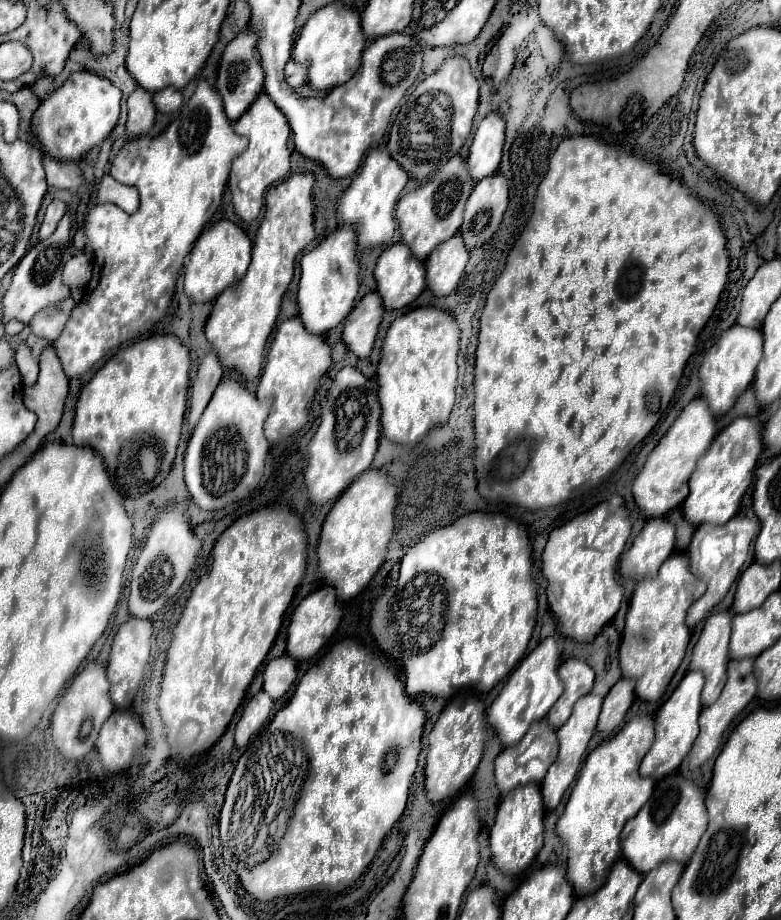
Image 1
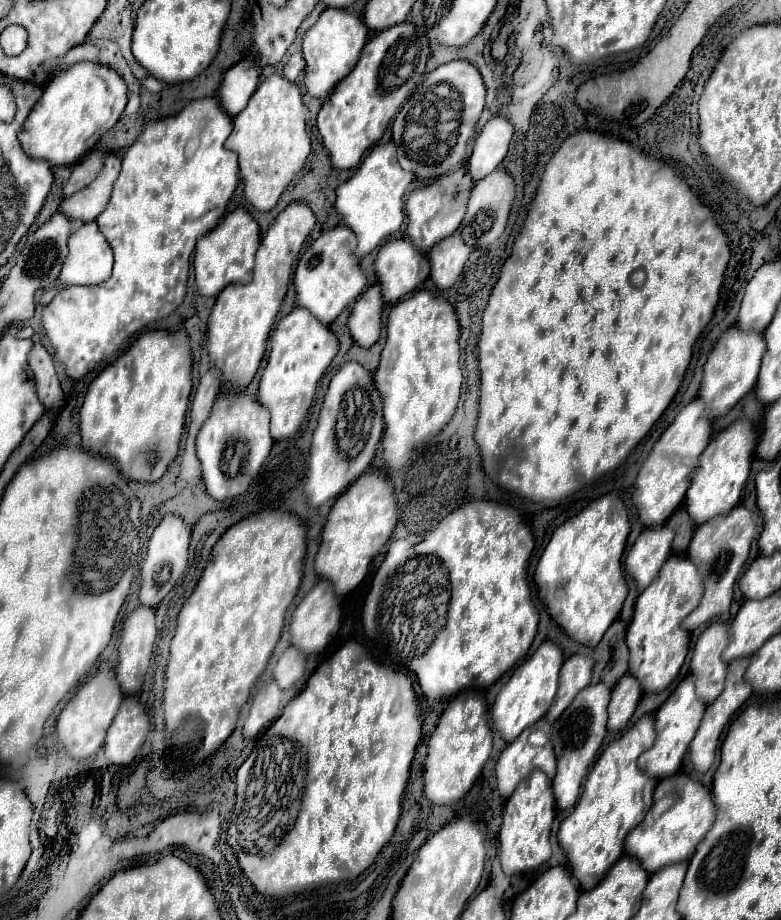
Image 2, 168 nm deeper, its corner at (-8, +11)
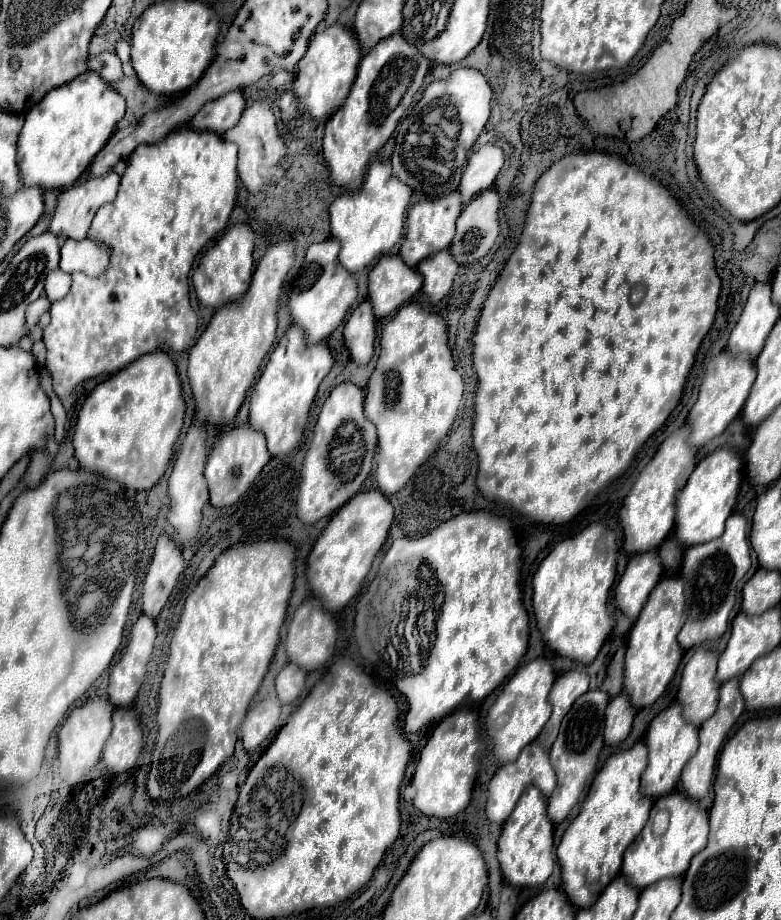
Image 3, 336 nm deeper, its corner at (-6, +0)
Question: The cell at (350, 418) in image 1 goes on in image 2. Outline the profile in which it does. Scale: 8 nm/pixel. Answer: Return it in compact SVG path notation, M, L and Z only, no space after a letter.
M358 362L344 364L328 386L312 438L304 494L314 508L340 496L370 466L382 432L382 398L374 386L372 372Z

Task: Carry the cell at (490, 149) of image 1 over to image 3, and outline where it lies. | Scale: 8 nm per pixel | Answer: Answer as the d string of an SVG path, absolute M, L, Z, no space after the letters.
M484 145L478 151L474 151L468 159L468 165L464 169L458 187L462 195L462 203L468 205L468 201L472 201L478 193L490 189L502 165L504 165L504 153L500 147Z

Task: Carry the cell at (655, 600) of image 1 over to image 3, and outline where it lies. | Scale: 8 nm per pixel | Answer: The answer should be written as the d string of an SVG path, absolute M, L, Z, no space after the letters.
M664 577L650 593L640 617L636 619L628 635L626 665L624 665L624 693L628 693L636 709L652 705L664 693L670 679L674 677L684 653L676 639L684 621L686 621L684 583L676 577Z

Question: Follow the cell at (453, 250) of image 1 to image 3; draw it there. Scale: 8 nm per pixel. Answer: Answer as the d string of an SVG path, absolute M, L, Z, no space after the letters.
M440 251L420 261L416 269L424 277L422 291L432 303L438 303L452 287L452 281L458 271L458 263L452 261L452 255L448 251Z

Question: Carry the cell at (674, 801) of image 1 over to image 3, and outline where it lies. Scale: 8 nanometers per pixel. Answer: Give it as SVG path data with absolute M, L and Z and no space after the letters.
M670 793L656 801L652 815L660 809L670 811L670 827L664 835L656 837L652 833L652 819L646 823L644 831L636 837L636 841L626 849L622 861L622 877L636 889L644 889L664 877L682 877L696 853L700 853L708 843L708 813L702 811L692 799Z

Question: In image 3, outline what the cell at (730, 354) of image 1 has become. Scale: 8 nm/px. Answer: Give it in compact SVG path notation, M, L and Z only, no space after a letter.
M722 351L720 355L712 357L712 361L706 367L704 381L700 385L700 395L686 419L686 425L690 427L688 443L692 447L704 447L714 437L718 437L730 425L730 421L734 421L740 415L754 379L756 379L756 369L748 357L732 357L732 353L728 351Z

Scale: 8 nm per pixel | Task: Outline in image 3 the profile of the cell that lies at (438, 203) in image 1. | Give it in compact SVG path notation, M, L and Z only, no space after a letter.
M448 193L436 201L418 201L410 211L406 219L406 239L400 247L400 257L408 267L416 267L424 257L438 253L440 249L448 249L454 231L456 231L456 219L462 213L462 201L460 193Z

